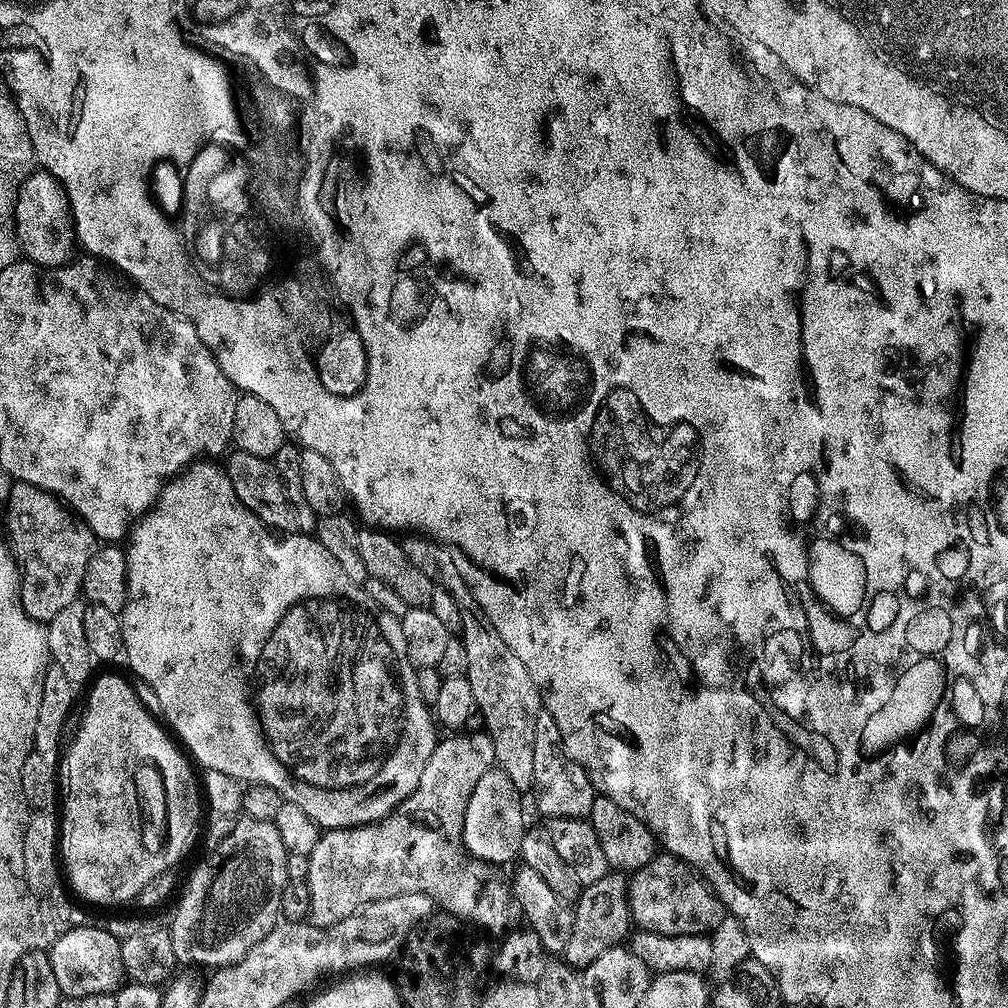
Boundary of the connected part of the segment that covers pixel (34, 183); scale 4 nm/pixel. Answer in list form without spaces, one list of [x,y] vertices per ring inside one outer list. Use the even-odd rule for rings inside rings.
[[[36,170],[17,189],[14,213],[16,240],[23,257],[41,268],[59,268],[69,263],[74,248],[74,232],[70,227],[68,198],[60,181],[50,173]]]

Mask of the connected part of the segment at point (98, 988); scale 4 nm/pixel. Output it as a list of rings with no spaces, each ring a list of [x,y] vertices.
[[[77,926],[52,940],[52,948],[47,949],[48,961],[54,970],[61,997],[80,1001],[84,996],[115,993],[121,987],[120,979],[123,981],[126,973],[120,960],[120,945],[117,937],[108,932]]]

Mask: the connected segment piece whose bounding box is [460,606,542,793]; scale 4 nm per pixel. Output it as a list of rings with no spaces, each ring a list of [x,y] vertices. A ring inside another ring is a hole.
[[[467,606],[460,610],[466,675],[472,691],[472,703],[478,709],[478,716],[484,719],[484,728],[492,739],[492,752],[500,763],[497,764],[499,771],[506,774],[517,793],[531,793],[534,788],[534,730],[538,714],[542,711],[542,692],[530,678],[526,666],[518,662],[516,655],[500,637],[473,612]]]

